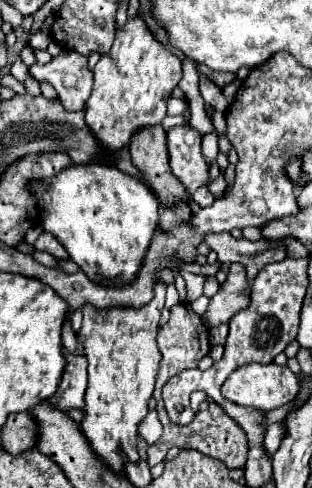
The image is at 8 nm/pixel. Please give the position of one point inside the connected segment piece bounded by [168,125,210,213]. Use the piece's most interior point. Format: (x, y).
(188, 164)

